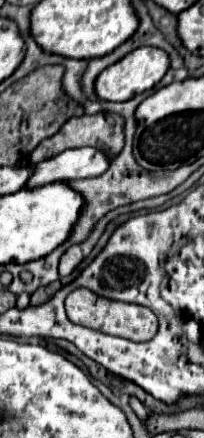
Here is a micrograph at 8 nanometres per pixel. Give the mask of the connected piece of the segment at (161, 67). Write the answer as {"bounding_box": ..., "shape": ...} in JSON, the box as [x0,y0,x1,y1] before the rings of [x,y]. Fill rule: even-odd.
{"bounding_box":[96,46,170,102],"shape":[[[142,46],[142,48],[136,48],[134,52],[126,54],[120,62],[112,64],[108,70],[104,70],[100,74],[100,78],[96,78],[96,94],[100,100],[124,102],[124,100],[134,98],[136,94],[152,90],[164,78],[164,74],[168,70],[170,70],[170,56],[164,50],[152,48],[152,46]]]}

